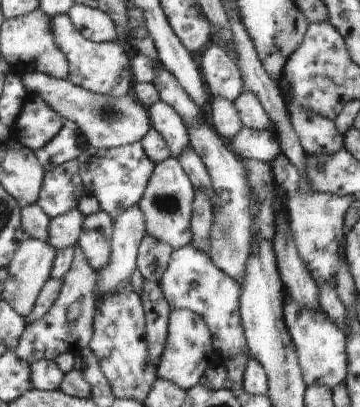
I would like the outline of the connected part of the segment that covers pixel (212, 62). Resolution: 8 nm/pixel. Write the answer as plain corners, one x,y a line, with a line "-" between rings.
210,45
202,54
200,66
212,98
233,102
244,91
238,65
221,46

